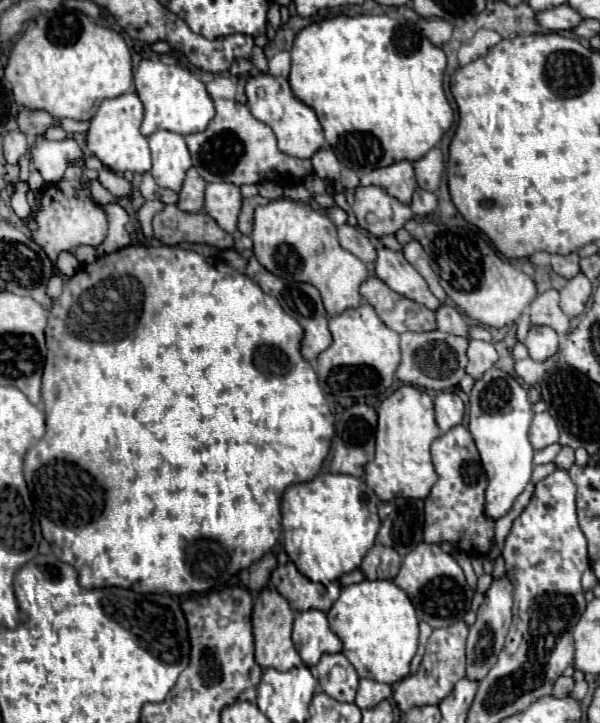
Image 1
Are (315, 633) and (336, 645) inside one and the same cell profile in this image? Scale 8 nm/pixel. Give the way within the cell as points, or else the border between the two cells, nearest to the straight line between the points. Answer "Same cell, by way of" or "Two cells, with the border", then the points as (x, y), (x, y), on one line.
Same cell, by way of (324, 636)

